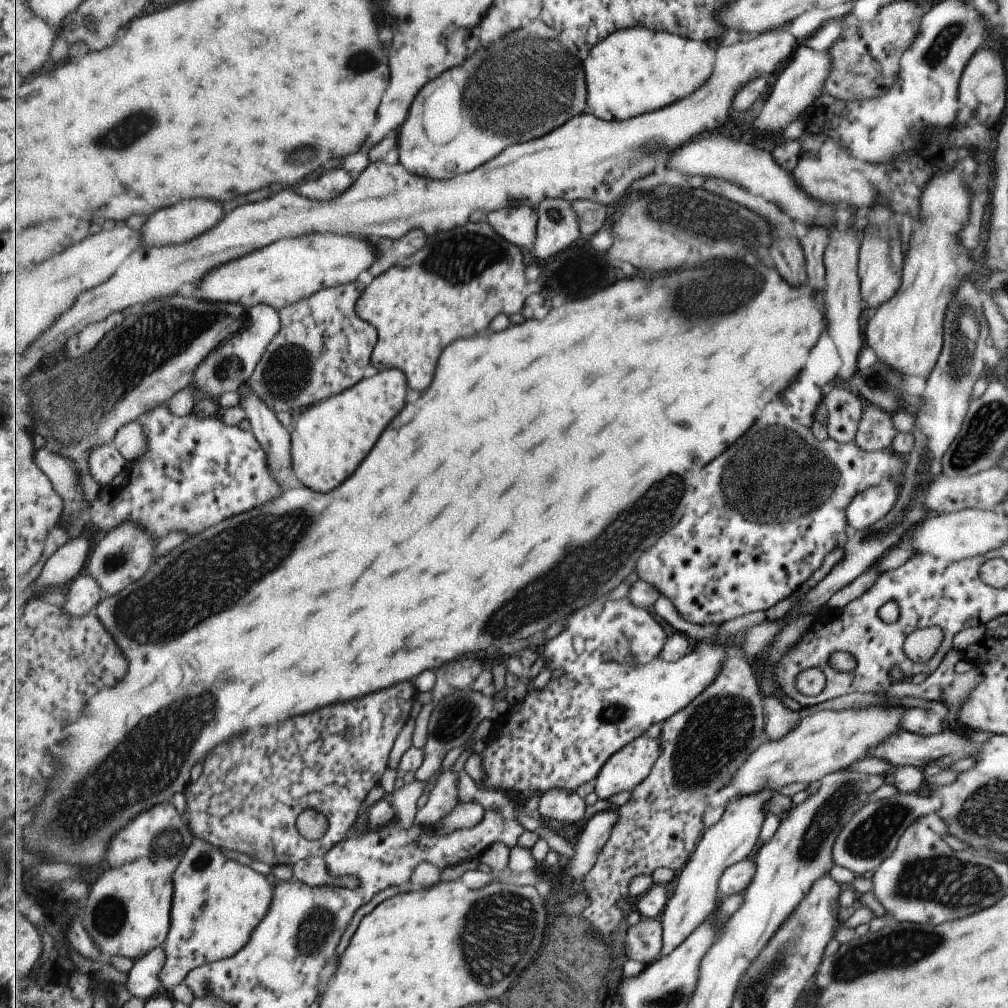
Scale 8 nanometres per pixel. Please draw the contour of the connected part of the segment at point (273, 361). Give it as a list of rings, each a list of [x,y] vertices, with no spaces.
[[[356,280],[326,288],[280,310],[280,331],[247,382],[275,413],[300,413],[364,380],[377,344],[377,327],[356,311],[365,287]]]

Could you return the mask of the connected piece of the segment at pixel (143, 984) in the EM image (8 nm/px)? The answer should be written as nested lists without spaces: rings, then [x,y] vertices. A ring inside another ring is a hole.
[[[159,947],[151,950],[145,957],[136,961],[131,970],[126,986],[131,990],[133,997],[144,999],[146,1002],[158,995],[161,984],[161,972],[167,963],[167,954]]]

